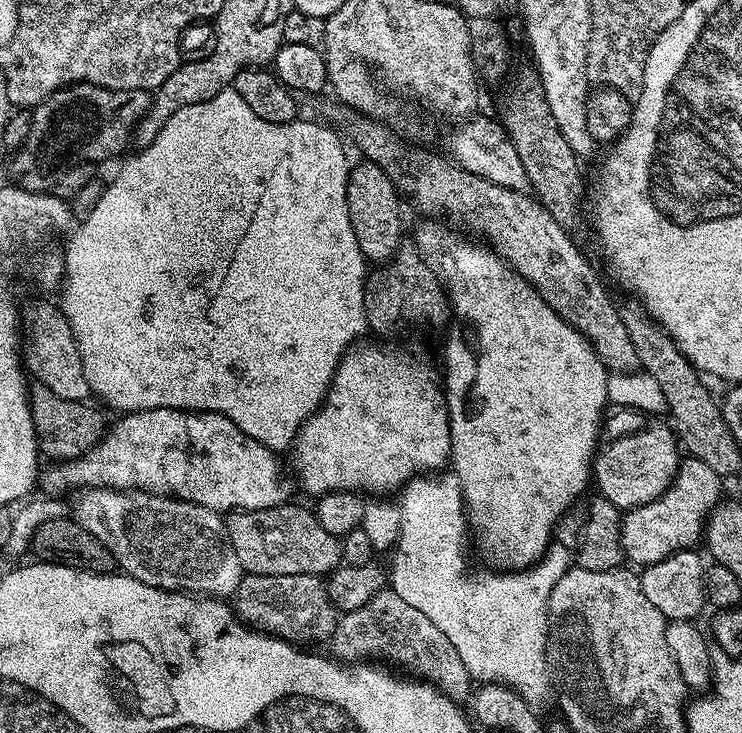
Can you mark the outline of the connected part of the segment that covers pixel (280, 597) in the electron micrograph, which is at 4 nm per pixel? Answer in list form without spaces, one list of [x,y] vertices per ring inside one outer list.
[[[245,574],[238,582],[234,611],[252,631],[265,632],[268,636],[277,636],[297,646],[316,646],[312,644],[331,641],[338,619],[336,607],[328,597],[327,583],[321,577],[310,574]]]

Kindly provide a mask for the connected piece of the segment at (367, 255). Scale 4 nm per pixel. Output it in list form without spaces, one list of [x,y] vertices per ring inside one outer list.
[[[361,159],[359,163],[351,165],[348,188],[344,190],[344,202],[350,210],[350,226],[354,226],[354,238],[358,238],[358,246],[365,261],[372,263],[373,260],[373,265],[383,266],[402,247],[400,239],[404,236],[404,216],[400,213],[401,193],[388,169],[378,167],[371,160]]]

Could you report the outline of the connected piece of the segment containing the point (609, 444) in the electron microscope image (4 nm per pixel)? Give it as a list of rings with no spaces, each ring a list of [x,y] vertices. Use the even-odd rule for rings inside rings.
[[[616,410],[613,413],[603,421],[592,461],[595,491],[621,510],[646,506],[671,486],[676,471],[680,469],[681,445],[675,431],[667,423],[659,424],[656,421],[659,419],[649,418],[635,410]]]

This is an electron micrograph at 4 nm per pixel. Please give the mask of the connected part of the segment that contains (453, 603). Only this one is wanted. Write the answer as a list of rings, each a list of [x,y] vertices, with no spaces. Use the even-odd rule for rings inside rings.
[[[425,474],[408,481],[399,497],[400,508],[391,504],[391,499],[376,498],[364,505],[362,527],[370,537],[370,543],[377,553],[383,554],[387,548],[397,544],[400,552],[392,556],[390,568],[390,588],[410,606],[422,610],[446,638],[454,644],[454,650],[462,657],[462,663],[472,675],[473,681],[490,684],[505,684],[512,688],[533,706],[550,696],[550,673],[548,671],[548,603],[550,590],[558,586],[558,578],[573,567],[570,550],[558,542],[549,544],[543,558],[531,568],[523,570],[484,570],[488,572],[468,572],[468,556],[464,547],[470,544],[470,529],[464,510],[464,495],[460,480],[455,474]]]

